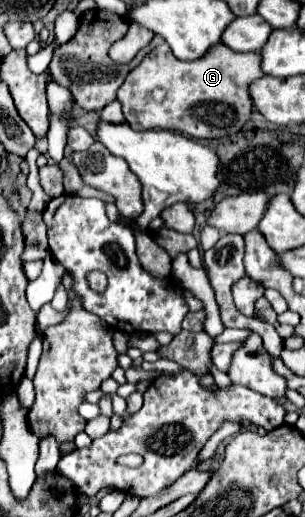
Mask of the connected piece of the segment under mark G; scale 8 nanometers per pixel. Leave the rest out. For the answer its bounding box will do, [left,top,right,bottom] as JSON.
[118,43,264,138]

